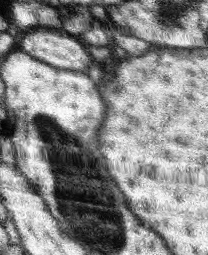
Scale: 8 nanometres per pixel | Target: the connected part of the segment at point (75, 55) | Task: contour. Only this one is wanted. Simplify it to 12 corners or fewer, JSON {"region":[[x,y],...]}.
{"region":[[58,29],[20,34],[18,49],[54,67],[98,63],[80,38]]}

